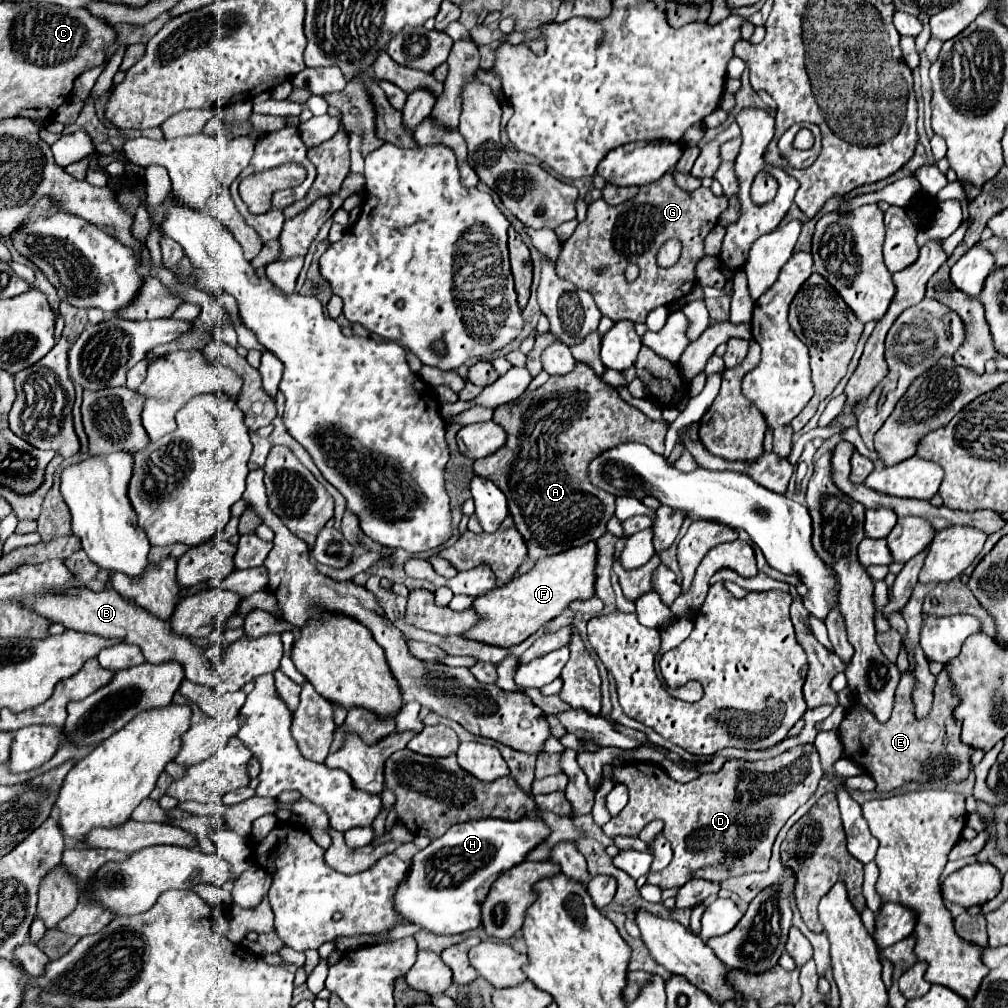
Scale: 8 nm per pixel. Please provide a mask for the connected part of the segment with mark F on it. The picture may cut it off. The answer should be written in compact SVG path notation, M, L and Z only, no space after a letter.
M588 541L588 545L566 549L556 557L544 557L544 561L536 561L528 573L514 577L508 585L504 585L504 589L492 589L476 597L474 609L480 615L480 623L464 633L464 637L500 647L522 643L542 625L568 609L572 601L592 599L596 595L596 557L596 541Z

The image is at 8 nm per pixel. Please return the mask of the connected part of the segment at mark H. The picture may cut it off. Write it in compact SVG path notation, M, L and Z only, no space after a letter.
M530 813L524 819L518 821L502 821L502 819L480 819L480 821L468 821L454 825L448 829L442 837L432 839L432 843L418 851L408 867L408 873L404 881L396 887L394 893L394 909L396 913L412 925L418 925L420 929L426 929L434 935L458 935L470 929L476 929L480 925L480 903L486 897L490 885L506 873L516 863L522 863L526 853L532 851L546 835L548 827L536 819L536 813Z

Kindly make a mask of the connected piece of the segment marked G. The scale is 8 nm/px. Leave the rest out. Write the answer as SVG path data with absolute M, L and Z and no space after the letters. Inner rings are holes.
M666 173L652 185L642 185L638 195L622 205L612 207L604 199L598 199L588 205L586 219L578 223L572 237L562 243L556 273L572 281L578 289L588 291L604 317L612 321L630 319L644 323L652 309L670 305L690 293L696 283L694 267L698 259L704 257L704 237L726 207L726 195L716 197L712 189L706 187L698 187L690 193L682 191L674 183L672 173ZM672 237L682 243L680 259L672 267L660 267L656 263L656 253ZM630 263L640 267L640 275L634 283L624 279L624 271Z

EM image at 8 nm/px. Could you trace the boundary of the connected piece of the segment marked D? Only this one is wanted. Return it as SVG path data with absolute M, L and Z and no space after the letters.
M812 743L796 745L774 759L746 761L732 757L718 773L706 773L688 783L674 781L656 763L630 761L614 767L614 777L628 787L630 801L602 831L608 837L636 837L650 821L660 819L664 821L662 833L674 849L674 859L662 873L650 873L648 883L660 889L682 887L694 877L720 883L750 871L768 869L778 831L814 795L822 775L818 751Z

